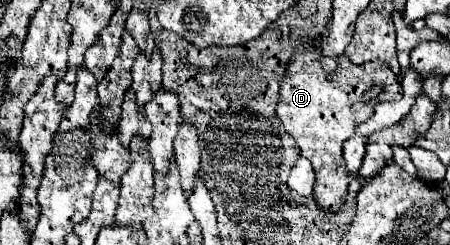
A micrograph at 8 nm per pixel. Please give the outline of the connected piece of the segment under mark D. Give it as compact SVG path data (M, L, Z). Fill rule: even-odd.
M318 44L304 48L300 54L294 54L292 62L290 62L290 70L288 76L282 80L282 88L280 88L280 102L276 108L276 114L280 118L280 122L284 124L284 128L294 136L294 140L300 146L300 152L304 158L308 158L314 166L316 172L316 180L314 180L314 200L318 204L318 208L326 214L336 214L344 202L346 202L346 194L348 194L348 170L342 158L342 144L354 136L356 126L366 122L372 114L374 114L374 106L378 102L392 102L392 100L400 100L402 98L402 86L398 84L398 78L394 76L394 72L388 66L378 66L376 62L364 62L360 66L354 66L346 56L340 58L332 58L320 54ZM372 86L382 86L386 88L386 98L374 98L364 102L362 96L366 90L370 90Z

